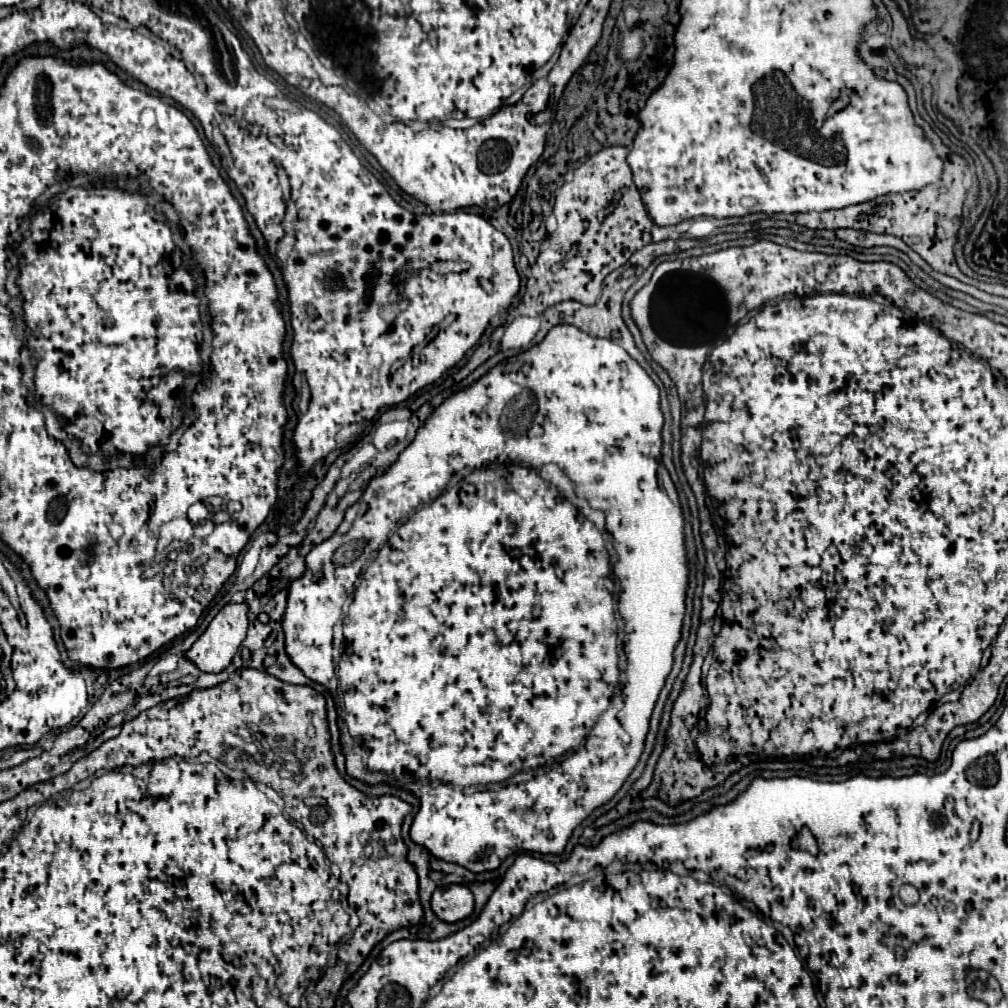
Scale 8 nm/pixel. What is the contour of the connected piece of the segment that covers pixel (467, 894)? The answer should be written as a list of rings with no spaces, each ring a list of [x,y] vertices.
[[[461,884],[437,888],[431,898],[431,908],[445,922],[459,922],[473,912],[471,890]]]

